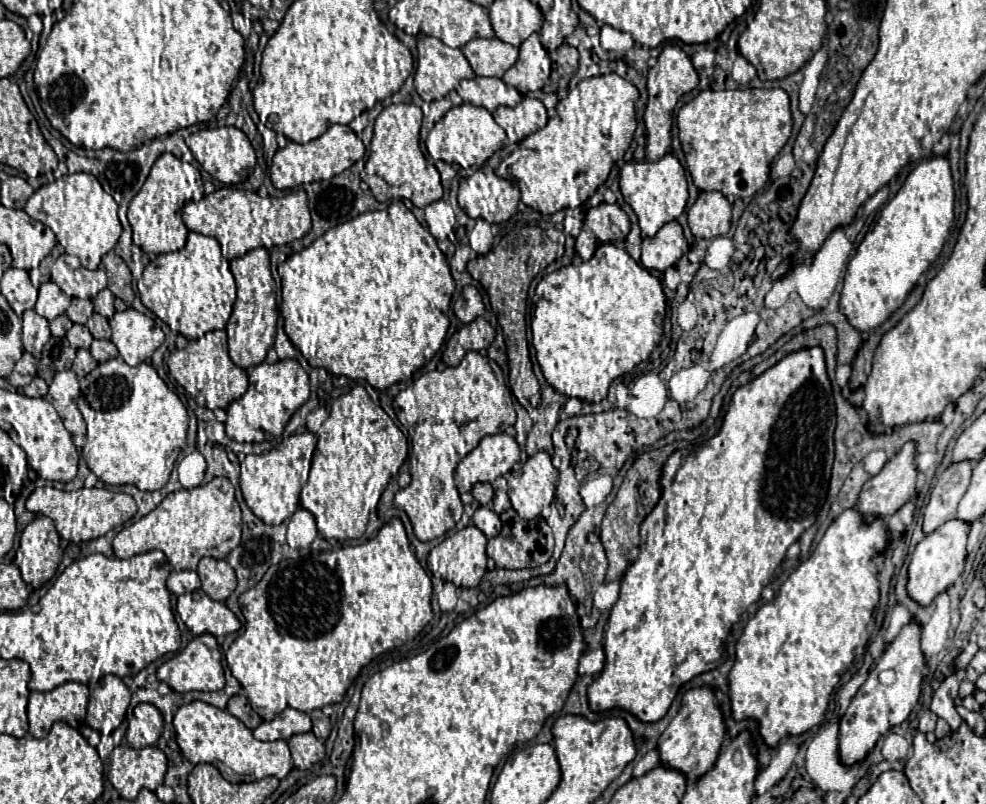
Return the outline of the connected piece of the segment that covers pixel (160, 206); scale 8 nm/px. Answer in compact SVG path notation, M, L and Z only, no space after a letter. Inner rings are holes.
M162 153L140 193L130 201L128 221L134 231L134 245L148 255L162 255L178 251L186 245L188 229L182 223L182 209L190 201L200 201L205 193L203 180L198 169L189 163L176 159L172 153Z

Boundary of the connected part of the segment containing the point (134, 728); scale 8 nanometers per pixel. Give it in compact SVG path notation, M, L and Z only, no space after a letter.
M140 703L134 707L134 717L128 723L126 741L132 749L144 749L156 745L162 735L162 713L150 705Z

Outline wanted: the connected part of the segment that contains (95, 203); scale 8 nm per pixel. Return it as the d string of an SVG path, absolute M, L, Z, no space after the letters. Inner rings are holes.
M88 173L64 175L56 179L52 185L40 187L28 199L24 211L32 219L50 227L58 243L66 249L66 253L78 257L86 269L98 269L102 255L114 249L122 233L116 201L100 187L96 177Z

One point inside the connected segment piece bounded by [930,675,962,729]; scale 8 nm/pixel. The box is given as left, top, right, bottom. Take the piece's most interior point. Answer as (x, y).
(942, 704)

